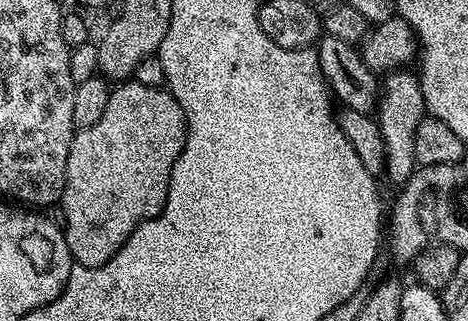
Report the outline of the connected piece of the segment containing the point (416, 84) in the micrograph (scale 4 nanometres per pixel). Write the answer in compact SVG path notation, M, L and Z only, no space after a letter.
M397 70L383 77L378 101L378 119L384 139L384 172L395 186L404 185L417 171L416 127L426 119L426 105L420 77L412 70Z

